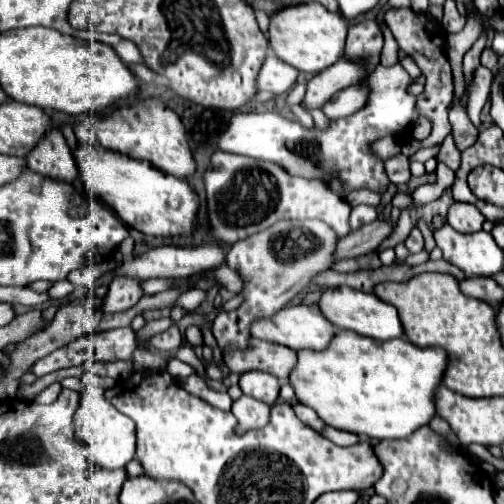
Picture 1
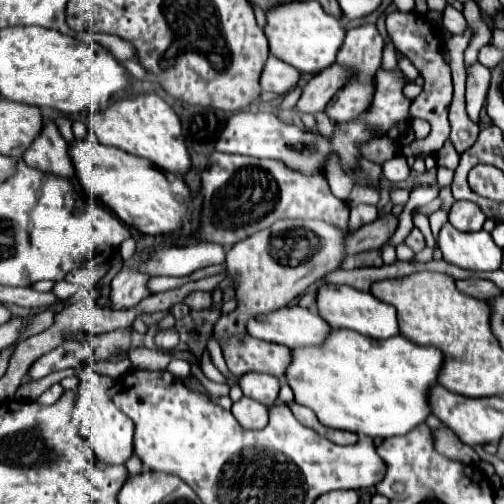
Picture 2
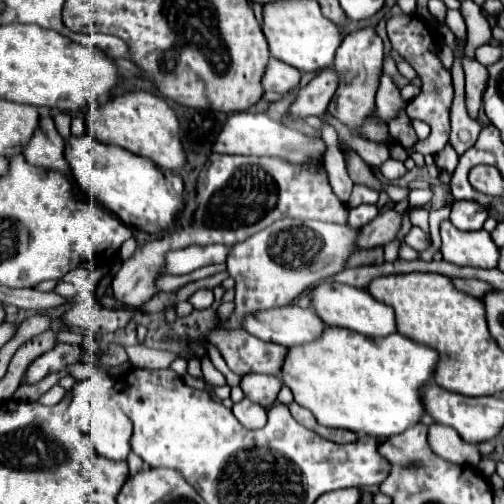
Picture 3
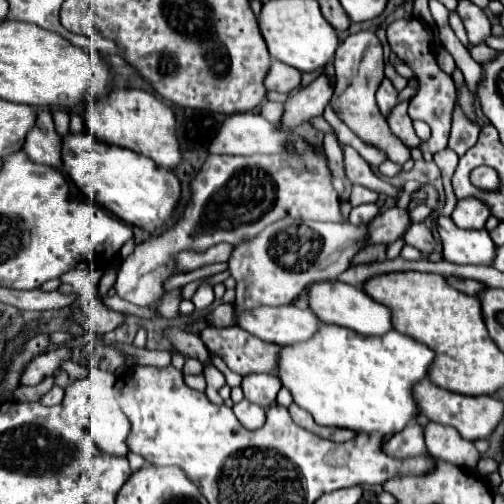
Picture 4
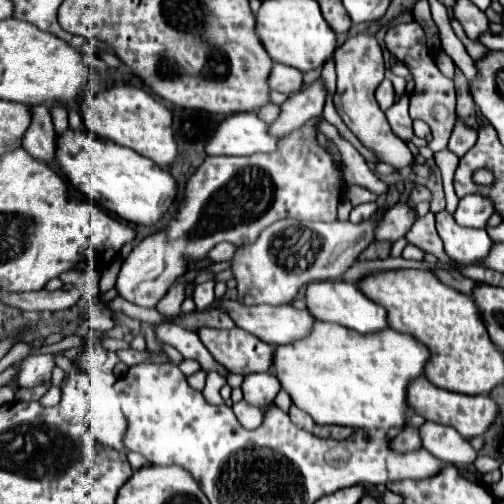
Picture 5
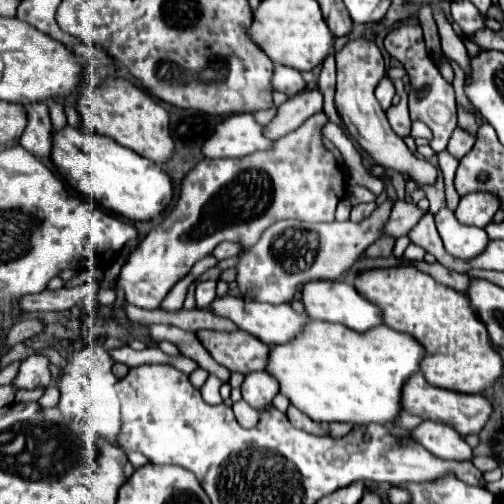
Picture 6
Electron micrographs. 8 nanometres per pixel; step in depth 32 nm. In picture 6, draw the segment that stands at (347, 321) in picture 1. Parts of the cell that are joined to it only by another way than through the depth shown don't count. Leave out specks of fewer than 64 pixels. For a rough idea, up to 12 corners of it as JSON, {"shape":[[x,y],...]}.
{"shape":[[346,280],[308,282],[308,316],[356,332],[384,324],[382,310]]}

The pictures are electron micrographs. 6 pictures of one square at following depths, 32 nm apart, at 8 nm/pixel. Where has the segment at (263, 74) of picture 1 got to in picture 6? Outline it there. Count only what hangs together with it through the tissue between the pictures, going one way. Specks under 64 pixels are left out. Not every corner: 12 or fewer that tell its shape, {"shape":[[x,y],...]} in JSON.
{"shape":[[276,64],[272,88],[294,96],[306,84],[298,70]]}

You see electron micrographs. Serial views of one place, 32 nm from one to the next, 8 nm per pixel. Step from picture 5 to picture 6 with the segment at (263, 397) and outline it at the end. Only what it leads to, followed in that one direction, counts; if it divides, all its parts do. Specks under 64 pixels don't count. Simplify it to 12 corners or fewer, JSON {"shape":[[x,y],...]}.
{"shape":[[250,372],[242,398],[258,410],[280,392],[268,372]]}

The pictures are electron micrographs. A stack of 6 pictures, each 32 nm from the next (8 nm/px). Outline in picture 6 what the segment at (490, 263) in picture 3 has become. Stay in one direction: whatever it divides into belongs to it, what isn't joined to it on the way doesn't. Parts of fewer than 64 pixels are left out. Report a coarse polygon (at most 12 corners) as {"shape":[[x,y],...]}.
{"shape":[[442,208],[436,228],[450,256],[472,260],[490,238]]}

